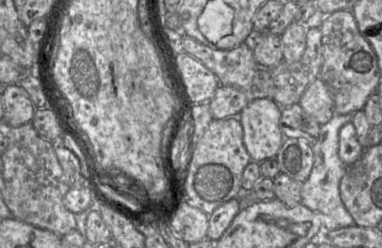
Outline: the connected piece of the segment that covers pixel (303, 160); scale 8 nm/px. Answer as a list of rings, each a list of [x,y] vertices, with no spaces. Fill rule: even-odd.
[[[285,137],[275,157],[280,174],[286,174],[301,183],[305,182],[314,164],[312,145],[304,138]]]

